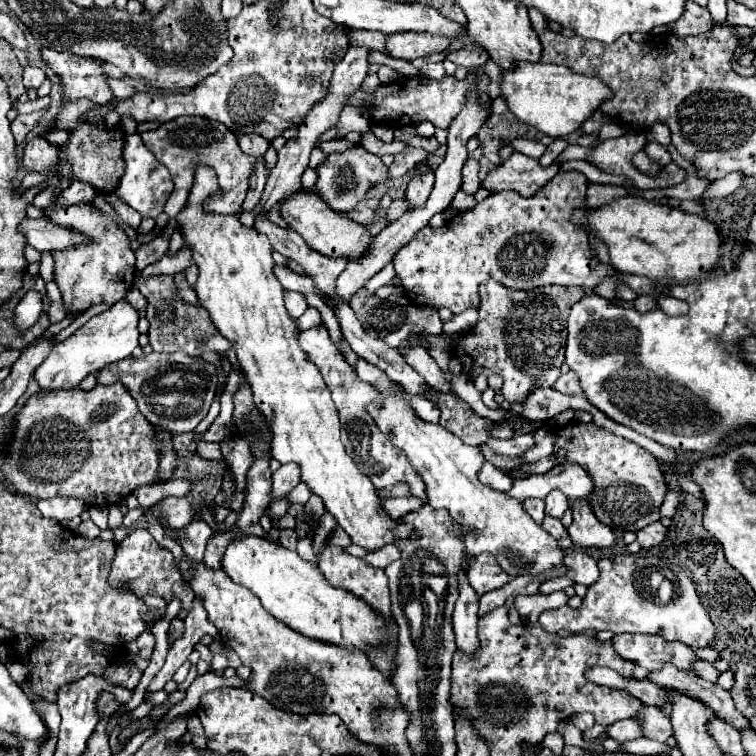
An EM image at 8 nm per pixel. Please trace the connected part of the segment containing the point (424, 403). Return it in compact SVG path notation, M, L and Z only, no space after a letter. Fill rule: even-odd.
M407 395L407 399L411 401L409 405L415 409L415 413L421 417L421 419L425 419L425 421L429 421L429 423L439 423L439 417L441 417L441 411L437 409L437 405L435 403L431 403L429 399L425 399L425 397L419 397L419 395Z

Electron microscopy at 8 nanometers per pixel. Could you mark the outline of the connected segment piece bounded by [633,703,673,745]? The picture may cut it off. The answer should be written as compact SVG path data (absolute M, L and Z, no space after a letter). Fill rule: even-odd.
M643 703L643 707L639 707L639 715L633 715L633 719L639 719L639 717L643 719L643 723L641 723L643 737L667 745L667 741L673 737L669 719L663 717L659 709L655 709L651 705L645 705L645 703Z

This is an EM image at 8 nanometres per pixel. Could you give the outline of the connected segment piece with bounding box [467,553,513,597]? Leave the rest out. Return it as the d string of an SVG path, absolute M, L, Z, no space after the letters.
M477 555L471 563L471 567L467 569L467 581L471 583L471 587L475 589L475 593L481 597L493 589L503 587L505 583L509 583L513 577L507 575L507 571L499 569L499 563L495 559L495 555Z

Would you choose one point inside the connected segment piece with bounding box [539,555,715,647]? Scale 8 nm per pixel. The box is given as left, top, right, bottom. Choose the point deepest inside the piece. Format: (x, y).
(612, 602)

